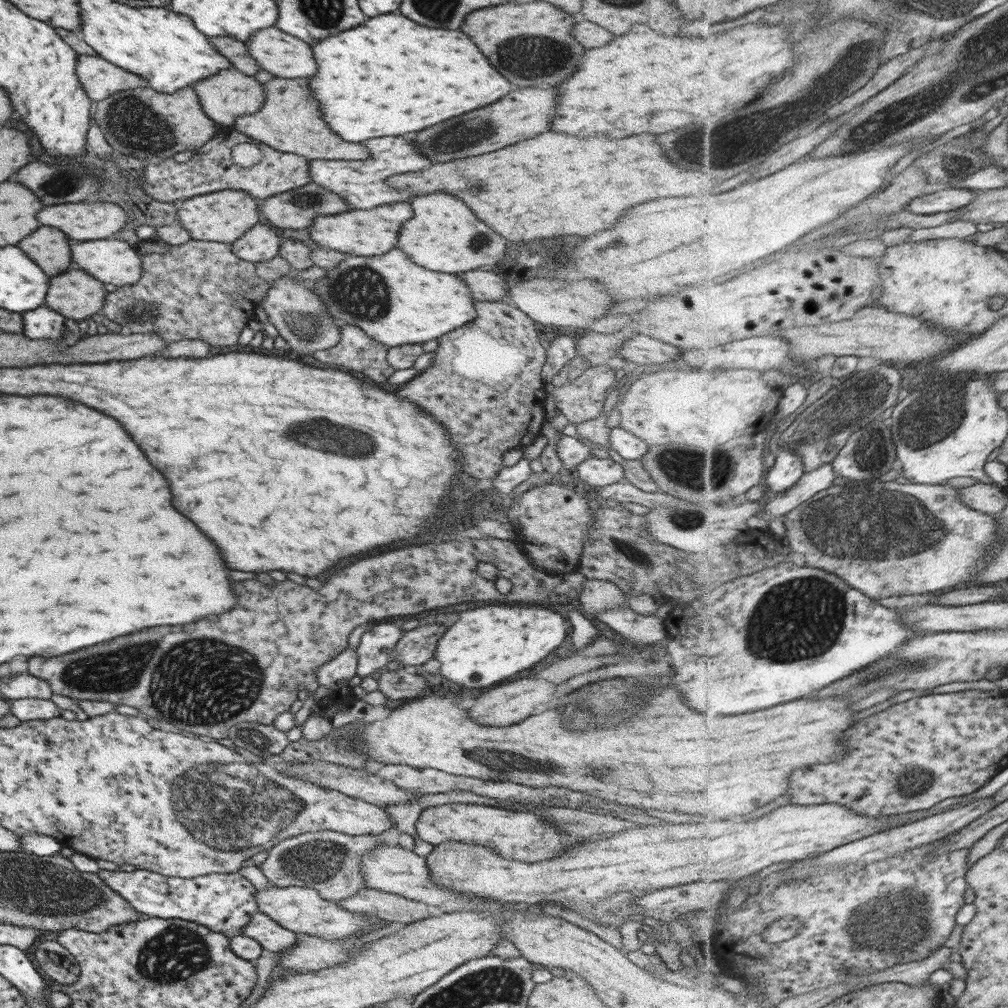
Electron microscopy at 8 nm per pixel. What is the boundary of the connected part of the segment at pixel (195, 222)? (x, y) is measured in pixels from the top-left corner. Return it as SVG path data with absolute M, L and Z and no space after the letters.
M219 190L183 199L177 209L176 218L191 240L232 243L247 229L259 224L257 205L259 200L247 196L247 192L243 190Z

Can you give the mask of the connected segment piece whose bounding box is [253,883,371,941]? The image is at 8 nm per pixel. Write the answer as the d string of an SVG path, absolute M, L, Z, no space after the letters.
M267 883L267 886L262 890L254 889L253 897L255 897L259 913L267 915L271 920L279 923L279 926L290 930L295 935L304 934L325 941L335 941L357 937L369 933L371 930L369 919L365 919L359 913L352 913L339 907L335 901L319 897L319 893L310 888L277 888L277 886Z

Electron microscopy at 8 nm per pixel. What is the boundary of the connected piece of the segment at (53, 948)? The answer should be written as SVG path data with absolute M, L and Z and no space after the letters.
M37 941L32 956L35 957L39 970L59 987L65 987L78 981L78 963L57 942Z

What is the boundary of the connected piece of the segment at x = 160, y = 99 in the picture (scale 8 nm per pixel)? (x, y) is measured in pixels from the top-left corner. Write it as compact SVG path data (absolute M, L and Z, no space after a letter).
M147 86L122 90L94 101L91 118L112 150L141 159L166 159L182 150L194 151L218 132L215 123L200 111L197 94L190 86L171 94Z

